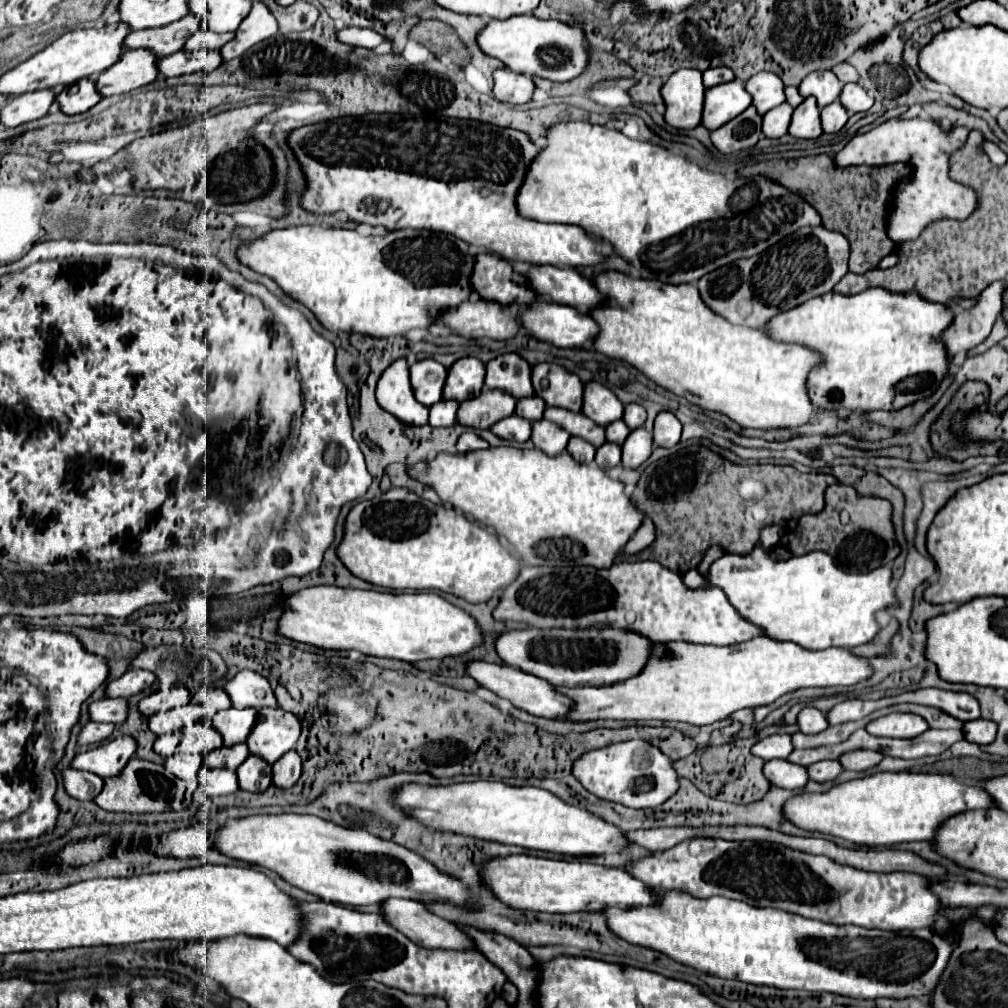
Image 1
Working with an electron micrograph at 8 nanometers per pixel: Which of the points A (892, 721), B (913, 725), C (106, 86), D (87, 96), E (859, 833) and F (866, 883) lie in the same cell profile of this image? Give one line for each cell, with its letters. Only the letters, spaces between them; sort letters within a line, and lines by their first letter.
A B
C
D
E
F

